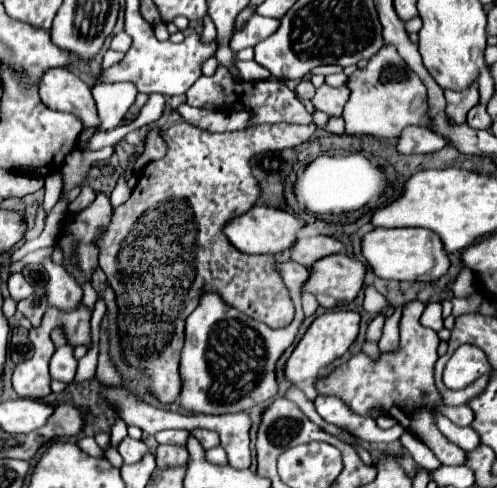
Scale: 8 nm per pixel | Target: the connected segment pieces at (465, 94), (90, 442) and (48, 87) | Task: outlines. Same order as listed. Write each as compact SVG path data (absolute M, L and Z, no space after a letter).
M472 83L462 91L444 91L444 95L446 95L446 101L448 101L446 113L456 123L466 121L466 113L480 101L478 83Z
M94 437L80 439L78 446L92 457L105 458L103 450L96 444Z
M48 69L38 83L40 99L54 111L74 113L84 121L84 129L96 127L98 113L90 87L66 69Z

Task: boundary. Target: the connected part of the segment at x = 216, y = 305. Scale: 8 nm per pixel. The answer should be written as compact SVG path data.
M280 263L280 273L286 273L286 287L290 289L296 305L296 317L288 327L272 329L260 321L250 319L236 307L228 305L218 293L208 291L200 297L198 307L186 319L186 345L180 359L182 393L180 405L192 413L240 413L264 401L270 401L278 393L274 375L276 361L292 345L300 323L302 311L302 287L308 281L308 271L300 263Z

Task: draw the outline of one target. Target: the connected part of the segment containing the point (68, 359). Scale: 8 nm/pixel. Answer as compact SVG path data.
M54 331L52 339L56 343L56 353L50 359L50 377L64 381L64 383L72 383L74 373L76 373L76 359L72 355L72 345L64 339L62 331Z

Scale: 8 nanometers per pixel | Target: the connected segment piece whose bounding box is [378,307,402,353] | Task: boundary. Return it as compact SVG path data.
M394 309L394 315L386 321L384 325L384 333L382 333L382 339L380 339L380 353L392 353L398 349L398 341L400 341L400 335L398 335L398 321L400 321L400 313L402 309Z

